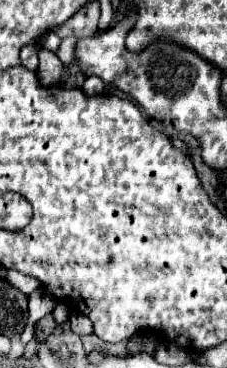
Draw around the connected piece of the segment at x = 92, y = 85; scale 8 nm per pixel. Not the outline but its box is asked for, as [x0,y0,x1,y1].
[83,77,105,95]

